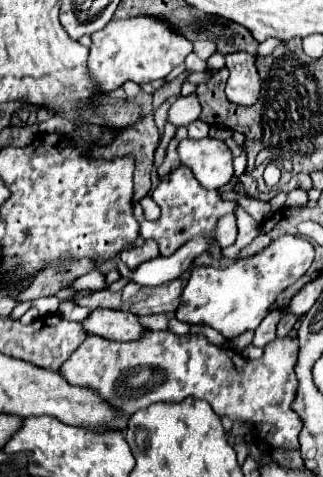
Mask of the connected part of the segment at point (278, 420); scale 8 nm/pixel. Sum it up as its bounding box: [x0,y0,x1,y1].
[59,330,303,450]

